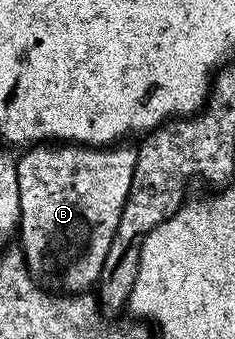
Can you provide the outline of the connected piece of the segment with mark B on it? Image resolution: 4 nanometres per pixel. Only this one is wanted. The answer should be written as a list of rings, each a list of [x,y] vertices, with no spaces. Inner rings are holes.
[[[34,145],[21,156],[17,156],[18,184],[20,185],[20,213],[18,214],[17,234],[22,234],[20,250],[26,259],[30,274],[42,284],[43,288],[53,289],[58,293],[86,293],[97,284],[104,269],[104,257],[108,257],[108,245],[112,245],[116,225],[120,225],[120,213],[128,201],[128,189],[132,189],[132,173],[136,169],[137,150],[133,146],[111,145],[108,147],[83,147],[81,145]]]

